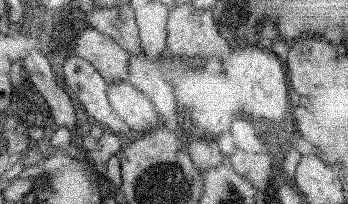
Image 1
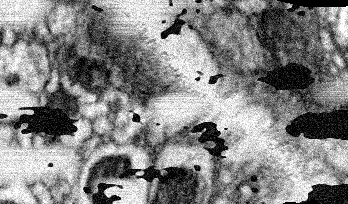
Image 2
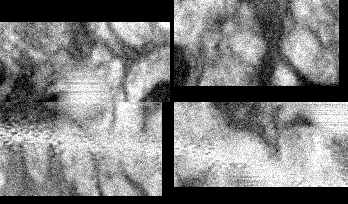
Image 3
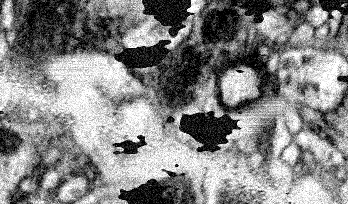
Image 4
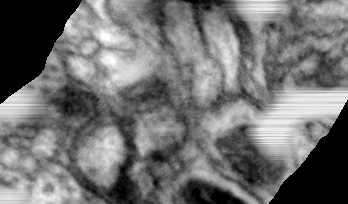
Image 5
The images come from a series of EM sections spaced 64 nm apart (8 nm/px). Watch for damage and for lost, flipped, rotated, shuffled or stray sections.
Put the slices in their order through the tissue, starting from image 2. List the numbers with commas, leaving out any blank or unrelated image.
2, 4, 5, 1, 3

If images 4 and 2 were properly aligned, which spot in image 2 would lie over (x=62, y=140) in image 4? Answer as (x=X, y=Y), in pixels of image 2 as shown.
(x=310, y=152)

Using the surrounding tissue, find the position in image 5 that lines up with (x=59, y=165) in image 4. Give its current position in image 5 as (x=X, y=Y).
(x=296, y=43)

